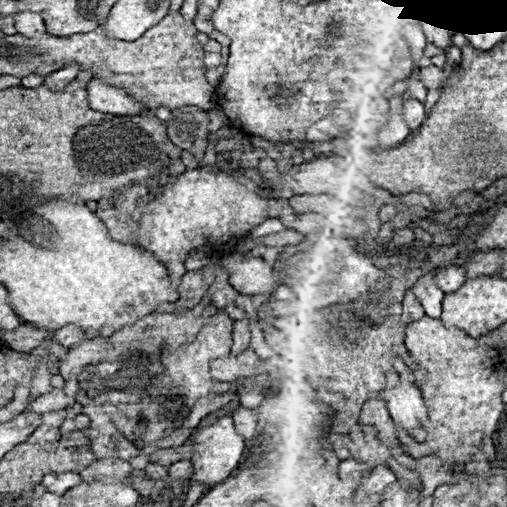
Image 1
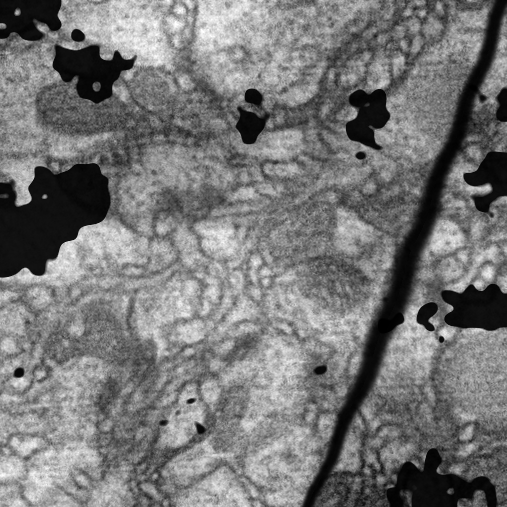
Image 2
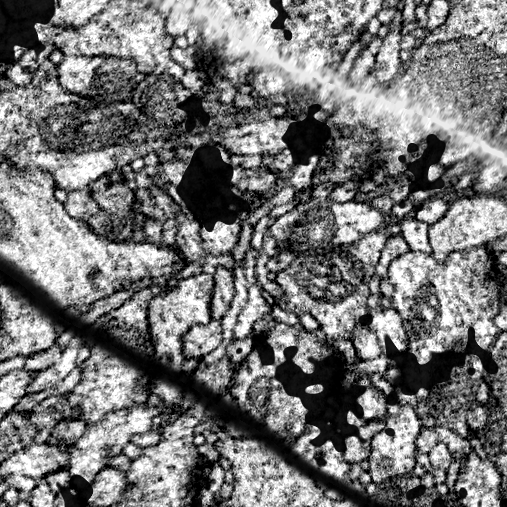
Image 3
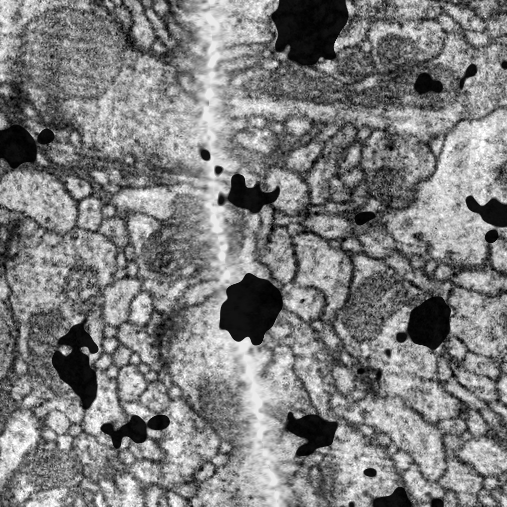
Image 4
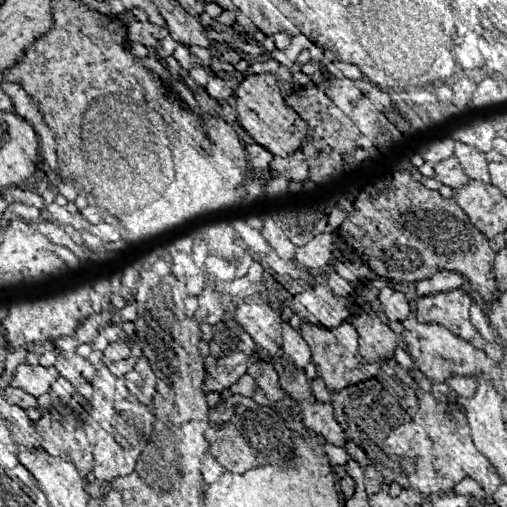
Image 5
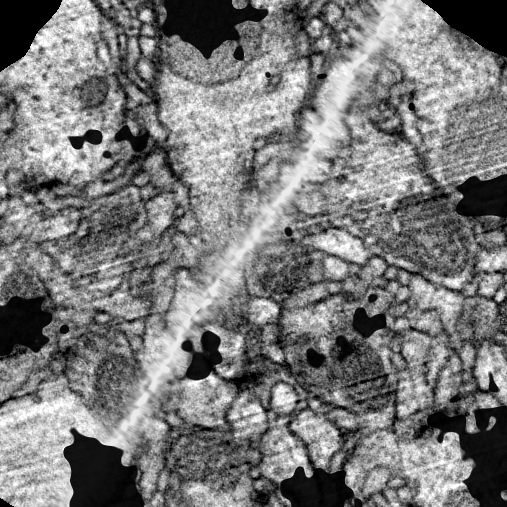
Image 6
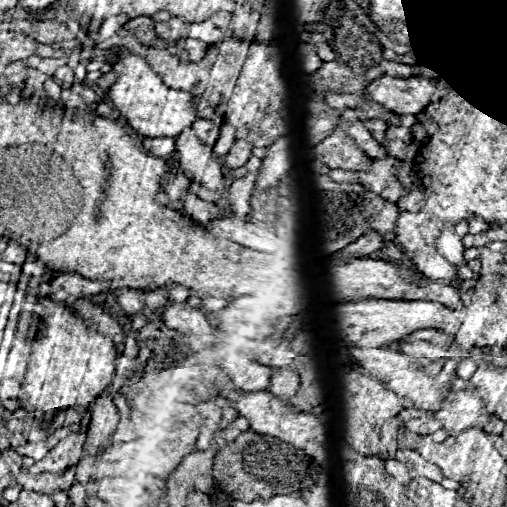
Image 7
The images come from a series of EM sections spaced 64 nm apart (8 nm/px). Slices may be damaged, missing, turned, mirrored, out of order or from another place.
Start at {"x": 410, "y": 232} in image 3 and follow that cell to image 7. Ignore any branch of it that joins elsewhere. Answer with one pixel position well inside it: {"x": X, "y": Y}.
{"x": 209, "y": 131}

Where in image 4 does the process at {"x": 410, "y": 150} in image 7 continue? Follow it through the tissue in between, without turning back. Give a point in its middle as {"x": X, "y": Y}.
{"x": 152, "y": 451}

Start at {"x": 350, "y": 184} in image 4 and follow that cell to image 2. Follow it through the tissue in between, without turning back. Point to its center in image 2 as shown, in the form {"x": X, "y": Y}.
{"x": 143, "y": 225}

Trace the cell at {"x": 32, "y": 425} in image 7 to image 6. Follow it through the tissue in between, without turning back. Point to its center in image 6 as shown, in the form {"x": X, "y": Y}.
{"x": 23, "y": 221}

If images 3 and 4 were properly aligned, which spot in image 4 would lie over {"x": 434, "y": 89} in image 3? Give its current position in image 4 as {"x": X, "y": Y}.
{"x": 94, "y": 58}

